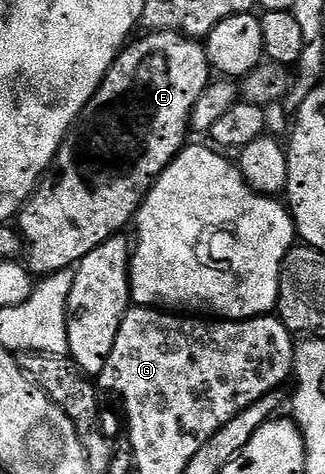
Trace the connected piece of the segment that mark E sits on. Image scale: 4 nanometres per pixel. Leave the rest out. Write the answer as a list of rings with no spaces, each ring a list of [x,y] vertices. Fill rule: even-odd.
[[[155,30],[144,36],[138,42],[130,41],[118,54],[75,128],[70,130],[53,163],[37,183],[37,189],[21,207],[19,229],[27,243],[27,266],[34,275],[76,267],[87,252],[122,233],[124,226],[136,219],[157,177],[187,145],[185,137],[191,134],[193,109],[211,81],[209,53],[198,39],[175,30]]]

